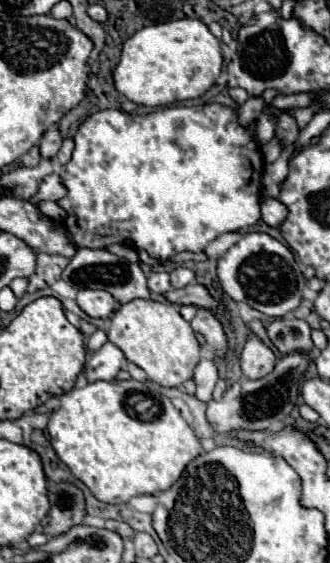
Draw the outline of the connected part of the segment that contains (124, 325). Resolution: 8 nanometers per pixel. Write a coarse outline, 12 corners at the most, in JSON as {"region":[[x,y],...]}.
{"region":[[129,301],[109,341],[161,387],[193,377],[199,341],[169,301]]}

